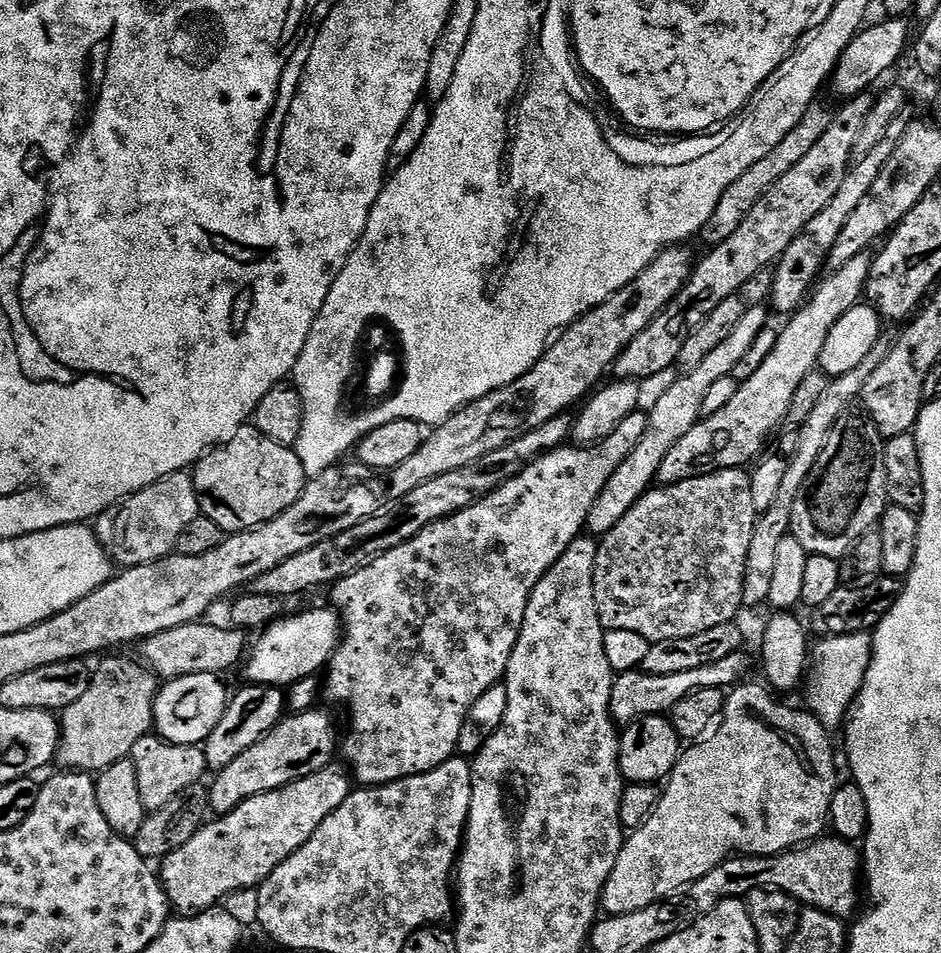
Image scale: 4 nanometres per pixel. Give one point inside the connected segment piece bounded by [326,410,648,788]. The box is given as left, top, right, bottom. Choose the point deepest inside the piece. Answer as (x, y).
(427, 628)

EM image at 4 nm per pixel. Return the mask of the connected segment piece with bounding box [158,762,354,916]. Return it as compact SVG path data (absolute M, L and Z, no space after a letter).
M333 762L327 768L303 776L278 790L258 794L242 802L242 806L230 810L225 816L213 819L213 824L212 821L205 823L198 830L198 834L194 834L194 838L186 842L186 846L178 846L178 850L159 861L160 884L168 895L169 905L175 911L177 908L180 916L197 916L198 913L226 901L232 892L259 889L264 880L270 878L270 874L274 874L274 870L278 870L278 866L286 862L286 858L290 858L290 854L310 842L314 830L318 830L318 826L322 826L322 822L326 822L326 818L330 818L330 814L334 814L334 810L338 810L338 806L342 806L342 802L346 802L346 798L353 791L354 780L349 769L343 763Z

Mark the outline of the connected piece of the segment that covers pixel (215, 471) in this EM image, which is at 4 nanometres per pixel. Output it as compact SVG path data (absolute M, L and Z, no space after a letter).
M245 426L196 461L192 481L196 487L196 493L200 496L202 515L206 518L214 518L214 522L222 526L225 534L231 534L257 528L259 524L278 518L278 514L294 506L294 502L298 502L298 498L304 493L306 477L302 462L289 445L279 444L266 438L266 434L262 434L254 426Z

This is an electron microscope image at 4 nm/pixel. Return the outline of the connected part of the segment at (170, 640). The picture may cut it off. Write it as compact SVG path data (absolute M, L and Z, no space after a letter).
M208 622L174 626L174 630L162 630L162 634L148 636L139 641L139 659L164 682L186 678L190 674L225 674L245 659L248 640L236 628L204 623Z

